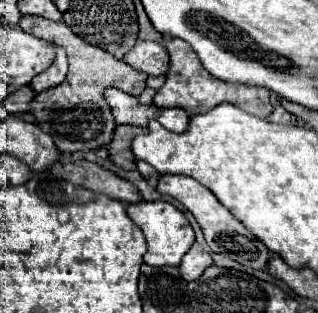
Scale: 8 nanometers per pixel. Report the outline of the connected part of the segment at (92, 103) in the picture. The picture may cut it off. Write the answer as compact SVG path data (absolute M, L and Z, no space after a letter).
M23 16L19 20L19 26L27 34L53 42L55 46L63 46L69 56L69 74L65 82L37 94L35 100L31 102L31 114L39 120L39 128L51 134L55 146L61 152L83 152L105 148L113 138L113 130L117 124L103 98L103 90L115 86L131 96L139 96L145 90L147 74L141 74L123 60L113 58L113 54L107 54L105 50L87 44L79 36L75 36L69 30L69 26L65 26L65 22L53 22L41 16Z

